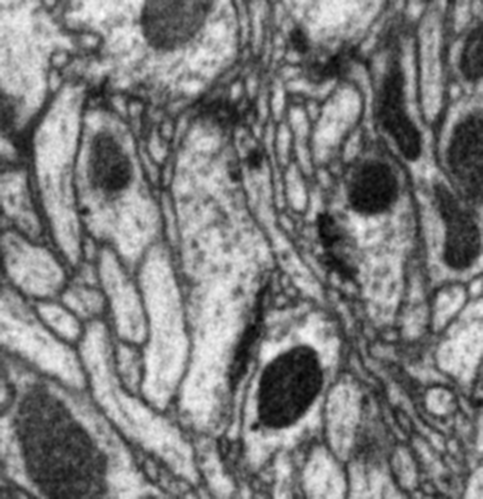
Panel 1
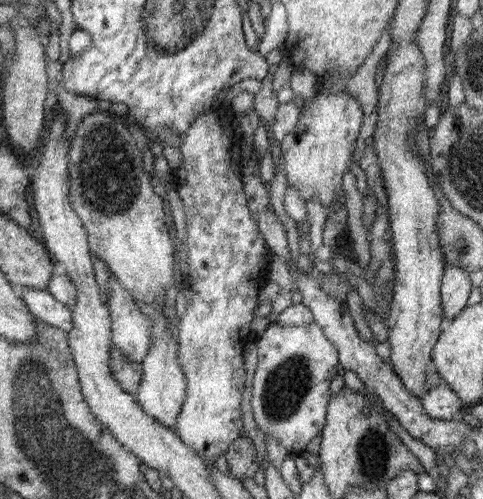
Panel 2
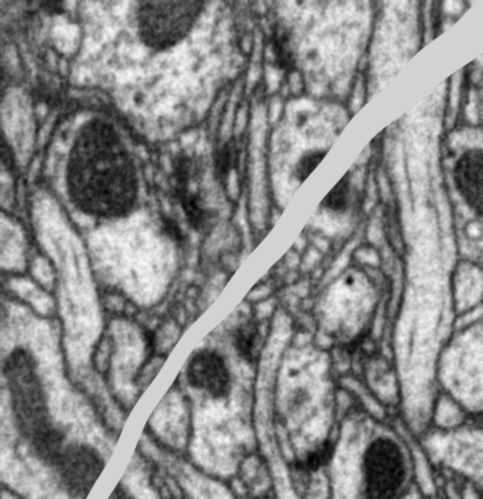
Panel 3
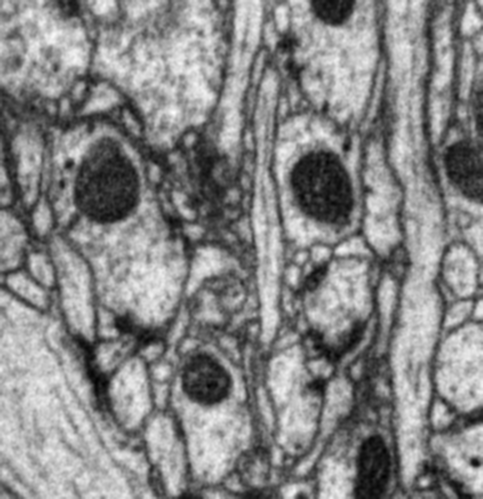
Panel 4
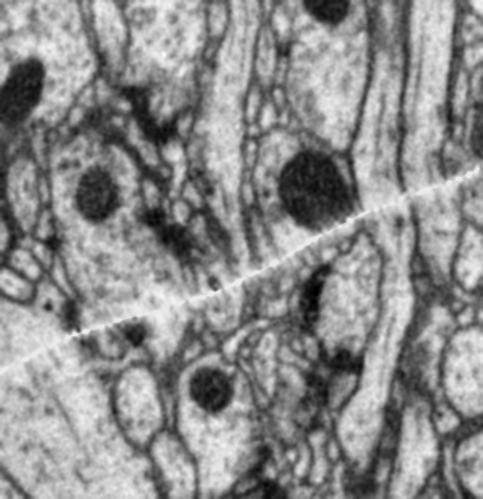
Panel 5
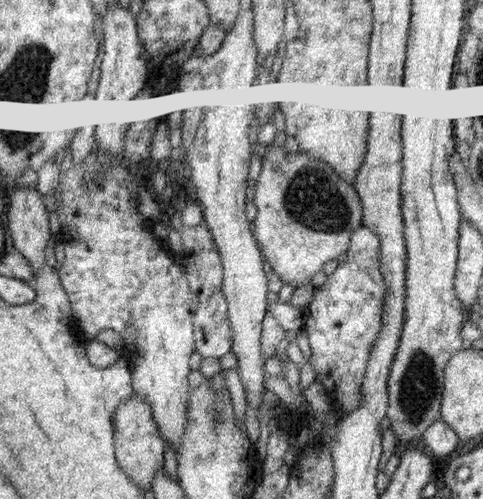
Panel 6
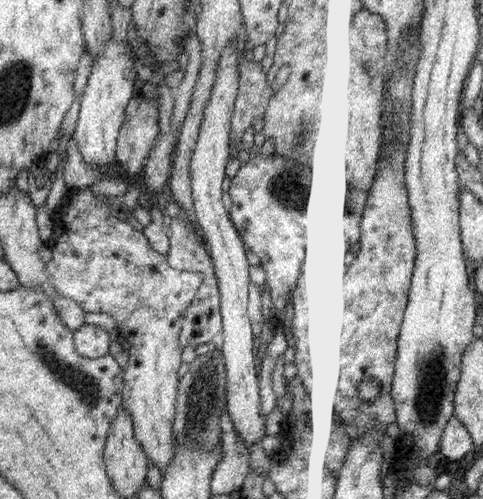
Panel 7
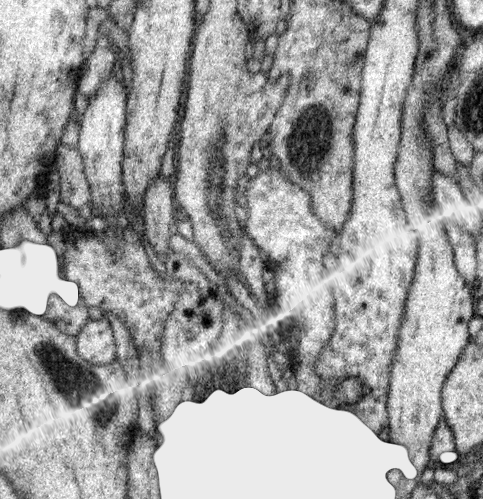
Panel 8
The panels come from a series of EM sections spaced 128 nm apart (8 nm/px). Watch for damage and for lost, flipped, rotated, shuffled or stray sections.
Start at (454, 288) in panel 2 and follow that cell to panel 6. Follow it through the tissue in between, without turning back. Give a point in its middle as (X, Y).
(474, 256)

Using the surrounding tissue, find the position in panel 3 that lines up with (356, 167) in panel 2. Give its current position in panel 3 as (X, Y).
(366, 175)

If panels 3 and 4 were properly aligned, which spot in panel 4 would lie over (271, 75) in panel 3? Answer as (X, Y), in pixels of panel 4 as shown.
(278, 81)

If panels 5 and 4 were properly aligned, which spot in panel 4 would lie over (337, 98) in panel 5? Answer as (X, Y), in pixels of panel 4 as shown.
(342, 95)

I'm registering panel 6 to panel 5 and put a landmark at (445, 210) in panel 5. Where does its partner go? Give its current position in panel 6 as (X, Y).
(441, 227)

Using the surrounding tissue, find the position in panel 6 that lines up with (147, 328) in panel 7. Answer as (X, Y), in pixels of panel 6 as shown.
(154, 342)

